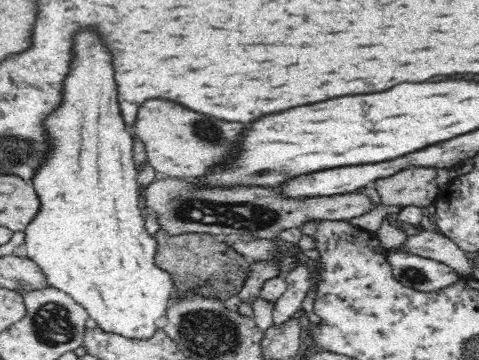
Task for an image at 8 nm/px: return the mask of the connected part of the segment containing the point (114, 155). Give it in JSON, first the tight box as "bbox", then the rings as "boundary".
{"bbox":[24,28,175,339],"boundary":[[[85,28],[85,30],[79,30],[77,36],[73,36],[73,62],[71,62],[71,70],[69,70],[69,74],[65,78],[65,90],[63,90],[65,96],[63,96],[63,102],[57,108],[57,112],[53,112],[45,120],[45,134],[49,138],[48,144],[51,145],[51,150],[49,150],[45,162],[39,166],[39,170],[33,176],[31,182],[39,197],[41,210],[39,210],[39,214],[33,218],[32,222],[24,230],[24,243],[27,248],[27,257],[39,265],[39,268],[45,273],[50,287],[65,292],[75,302],[79,303],[89,313],[89,316],[95,320],[99,328],[115,335],[148,339],[159,329],[155,325],[155,320],[159,320],[161,316],[166,315],[171,298],[175,294],[175,284],[172,276],[167,271],[161,270],[161,267],[158,267],[154,262],[157,252],[157,241],[147,232],[144,222],[145,218],[141,214],[141,206],[139,206],[138,171],[135,168],[135,160],[133,160],[133,139],[135,136],[127,130],[125,120],[121,118],[121,110],[119,110],[119,102],[117,102],[117,86],[115,86],[115,78],[113,78],[113,64],[111,64],[111,60],[113,58],[109,54],[107,46],[101,42],[101,38],[97,36],[95,30]]]}

